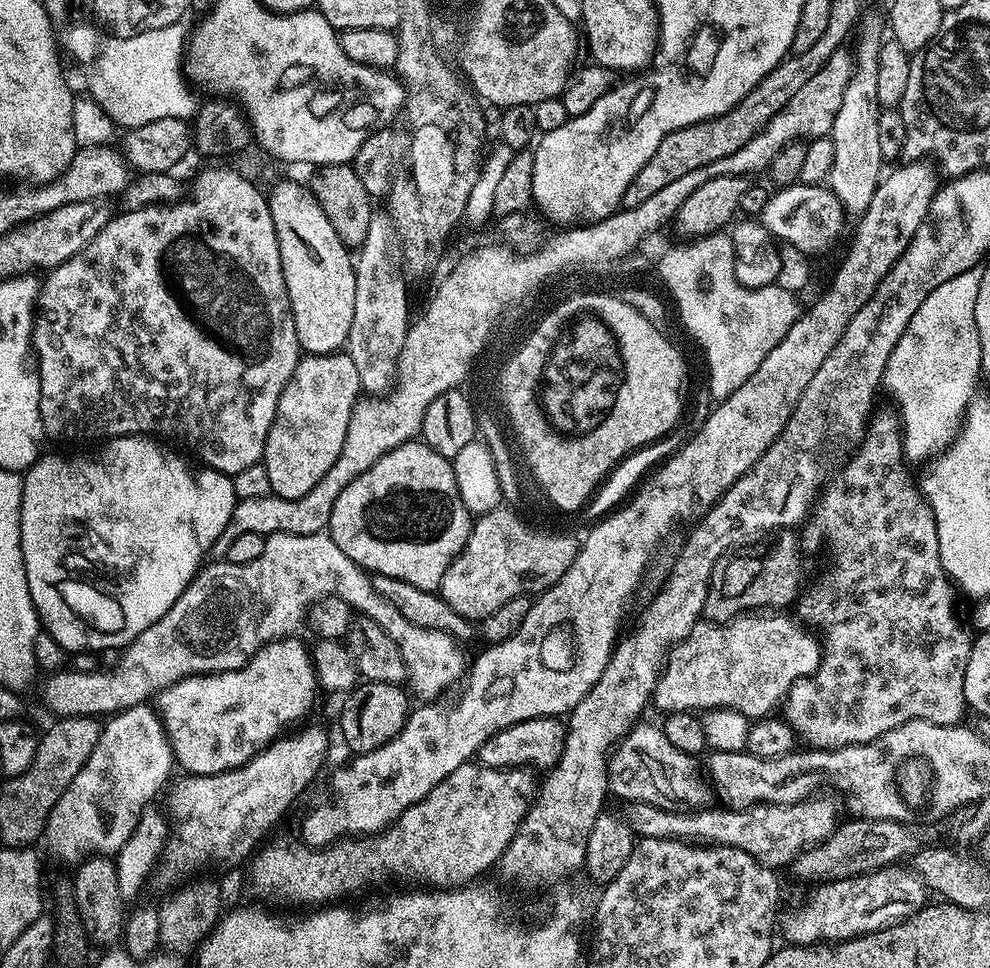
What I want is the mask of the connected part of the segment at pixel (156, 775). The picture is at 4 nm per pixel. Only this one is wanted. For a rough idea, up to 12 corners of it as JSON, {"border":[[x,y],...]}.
{"border":[[147,703],[117,712],[50,810],[71,866],[116,854],[173,775]]}

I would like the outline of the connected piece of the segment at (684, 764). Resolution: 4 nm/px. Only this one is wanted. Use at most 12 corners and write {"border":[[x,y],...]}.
{"border":[[637,723],[611,753],[609,793],[707,809],[701,761]]}

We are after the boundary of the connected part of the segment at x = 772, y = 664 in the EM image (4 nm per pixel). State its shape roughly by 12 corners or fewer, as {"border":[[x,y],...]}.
{"border":[[788,614],[696,624],[669,651],[664,714],[769,715],[820,665]]}

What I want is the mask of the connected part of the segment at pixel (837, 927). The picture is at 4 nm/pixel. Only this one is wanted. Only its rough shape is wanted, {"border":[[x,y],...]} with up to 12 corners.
{"border":[[904,866],[830,880],[781,917],[787,945],[855,940],[925,907]]}

